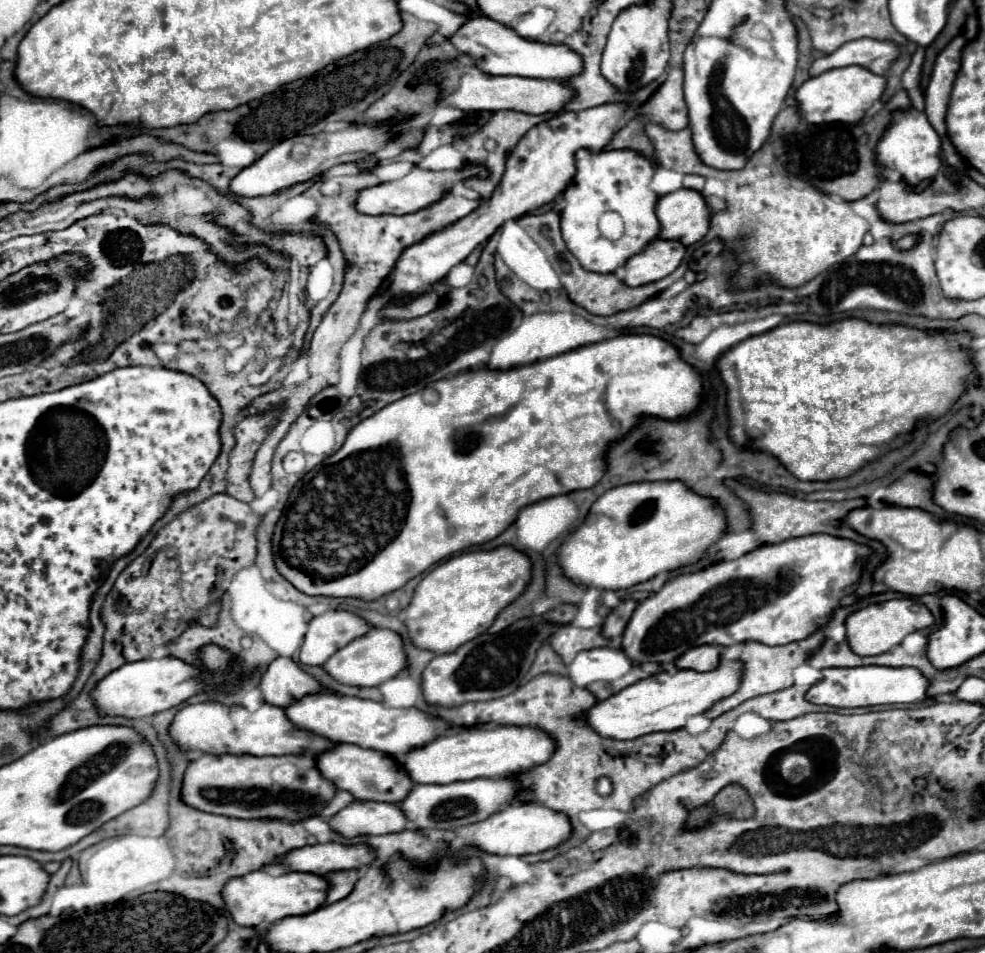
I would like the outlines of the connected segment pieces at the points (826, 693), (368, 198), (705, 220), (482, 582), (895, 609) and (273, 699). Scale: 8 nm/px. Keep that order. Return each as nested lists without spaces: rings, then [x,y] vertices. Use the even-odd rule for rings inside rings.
[[[853,667],[853,669],[823,669],[823,681],[813,685],[807,701],[833,707],[869,707],[885,703],[925,703],[929,679],[913,667]]]
[[[471,165],[463,167],[459,171],[425,171],[419,167],[413,167],[409,175],[395,179],[395,181],[385,181],[367,189],[361,189],[355,201],[355,209],[363,215],[405,215],[405,213],[415,213],[419,209],[429,207],[431,203],[439,201],[455,183],[461,183],[465,177],[477,175],[477,177],[487,177],[487,171],[483,167]]]
[[[679,189],[663,195],[655,205],[659,219],[659,239],[679,241],[685,247],[701,241],[709,231],[711,209],[701,193],[693,189]]]
[[[513,547],[469,551],[439,563],[421,579],[405,607],[403,623],[407,625],[411,643],[435,655],[453,653],[491,627],[499,611],[523,593],[529,583],[529,573],[529,557]]]
[[[909,597],[891,599],[879,605],[867,605],[845,619],[847,643],[855,655],[881,655],[899,645],[907,633],[927,629],[931,625],[933,625],[933,615],[929,613],[929,609],[923,603],[913,601]]]
[[[277,657],[269,663],[259,683],[259,691],[265,701],[275,707],[287,707],[293,699],[301,699],[301,695],[309,695],[319,689],[323,687],[309,673],[301,671],[289,657]]]

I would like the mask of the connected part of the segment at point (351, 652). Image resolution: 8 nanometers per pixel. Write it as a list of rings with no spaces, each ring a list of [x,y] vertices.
[[[369,629],[363,637],[353,639],[349,645],[333,653],[323,665],[325,673],[329,673],[337,683],[355,685],[355,687],[377,687],[387,679],[395,677],[407,665],[401,637],[391,629]]]

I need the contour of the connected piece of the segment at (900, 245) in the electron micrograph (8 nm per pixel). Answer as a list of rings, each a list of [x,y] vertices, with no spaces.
[[[911,233],[911,235],[905,235],[905,237],[901,237],[899,241],[893,241],[893,247],[897,247],[899,251],[909,251],[909,249],[913,249],[917,243],[919,243],[919,235],[915,235],[915,233]]]

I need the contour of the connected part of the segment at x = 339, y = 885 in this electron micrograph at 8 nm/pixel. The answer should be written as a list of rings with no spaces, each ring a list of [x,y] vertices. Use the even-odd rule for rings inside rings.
[[[349,869],[349,871],[331,871],[331,873],[325,873],[323,879],[329,883],[325,905],[331,905],[331,903],[335,903],[335,901],[345,899],[345,897],[353,891],[353,887],[355,887],[355,883],[357,883],[359,877],[361,877],[361,871],[359,871],[359,869]]]

